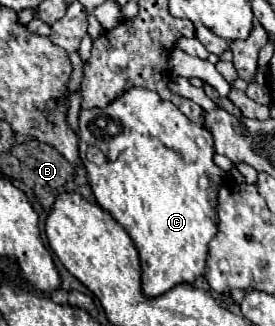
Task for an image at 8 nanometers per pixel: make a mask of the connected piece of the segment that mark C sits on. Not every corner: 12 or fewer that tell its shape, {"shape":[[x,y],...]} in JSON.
{"shape":[[127,89],[81,111],[97,203],[135,243],[143,293],[205,273],[213,137]]}

